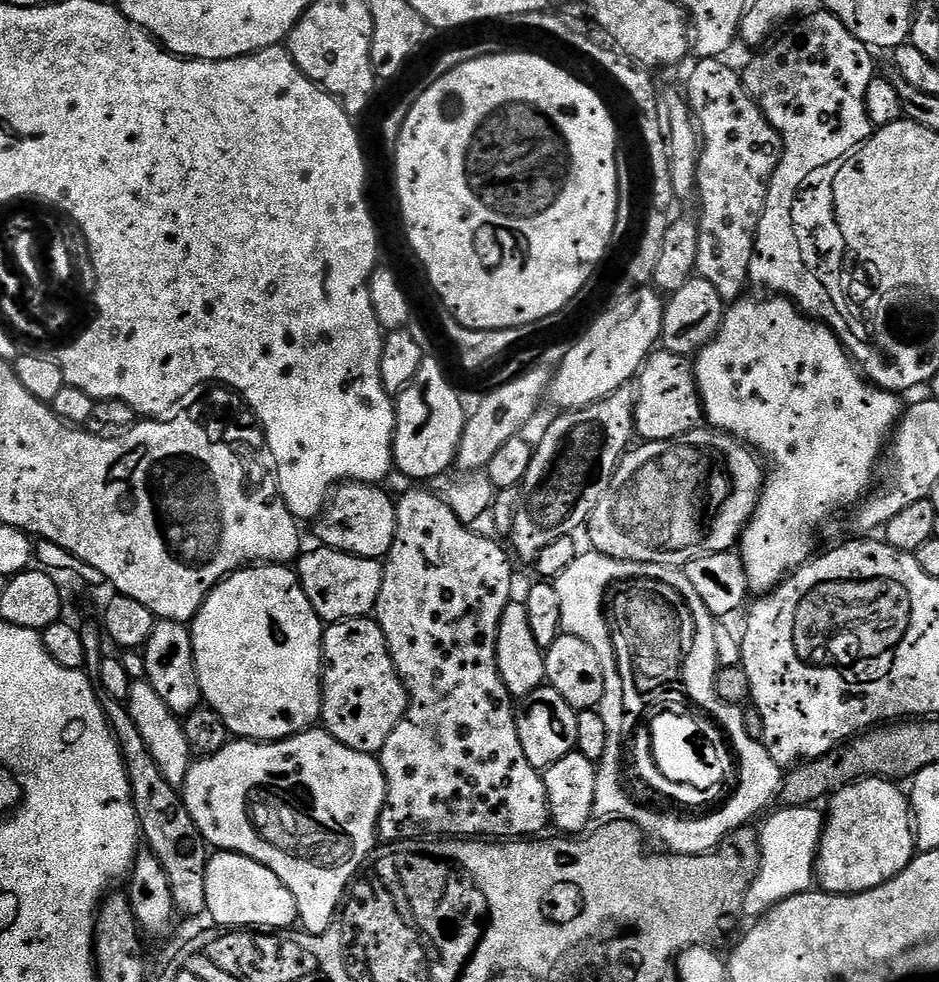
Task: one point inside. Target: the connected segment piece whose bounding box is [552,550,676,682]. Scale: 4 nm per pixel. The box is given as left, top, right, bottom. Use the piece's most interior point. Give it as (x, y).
(582, 615)

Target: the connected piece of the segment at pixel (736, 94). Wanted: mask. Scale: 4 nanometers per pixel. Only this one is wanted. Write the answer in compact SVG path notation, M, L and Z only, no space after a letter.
M706 58L705 60L697 59L696 69L688 76L688 92L686 91L686 99L689 108L692 110L692 115L696 121L698 129L698 159L696 162L696 192L700 196L700 216L698 215L698 227L700 233L698 234L698 256L696 258L695 275L706 279L714 289L718 290L718 294L724 302L732 302L741 295L743 288L749 287L748 271L750 270L750 254L754 250L754 238L756 237L756 230L762 210L766 206L766 194L768 193L768 183L774 174L774 170L780 161L780 135L773 130L770 122L766 118L766 114L760 109L760 105L754 102L754 98L750 98L750 94L746 90L741 73L736 72L728 64L723 64L725 61L720 58Z

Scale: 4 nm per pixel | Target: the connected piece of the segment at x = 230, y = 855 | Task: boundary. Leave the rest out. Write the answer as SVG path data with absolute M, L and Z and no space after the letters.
M217 851L215 854L209 855L208 865L206 866L206 902L204 903L207 915L212 915L212 920L224 930L288 930L297 923L298 913L296 903L294 902L294 894L290 894L290 890L286 890L286 886L282 886L280 879L271 872L266 866L262 866L257 860L252 860L248 856L239 856L236 852Z

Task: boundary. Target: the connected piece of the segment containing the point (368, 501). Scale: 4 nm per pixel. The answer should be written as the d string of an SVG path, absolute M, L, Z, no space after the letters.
M345 482L331 493L325 503L324 511L316 517L314 527L321 545L334 548L337 552L349 552L352 556L365 556L368 560L380 560L387 557L390 546L396 537L396 500L383 492L383 487L371 484Z

